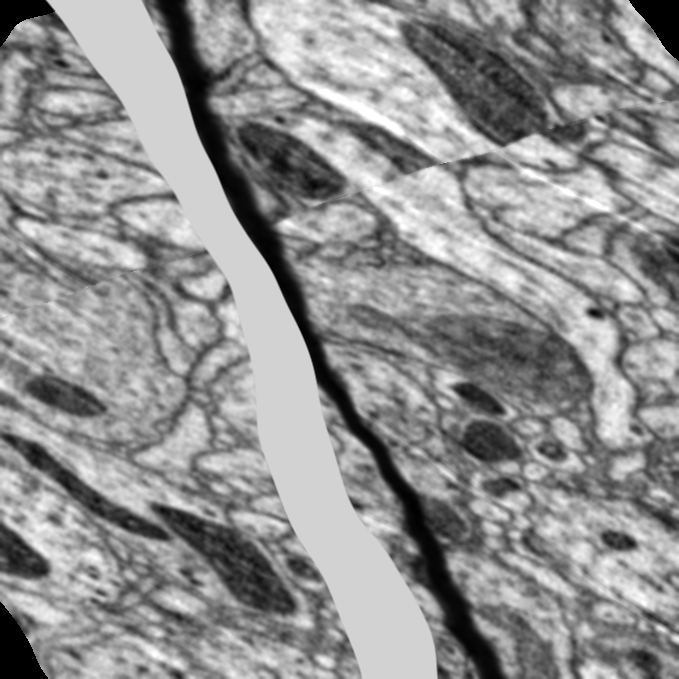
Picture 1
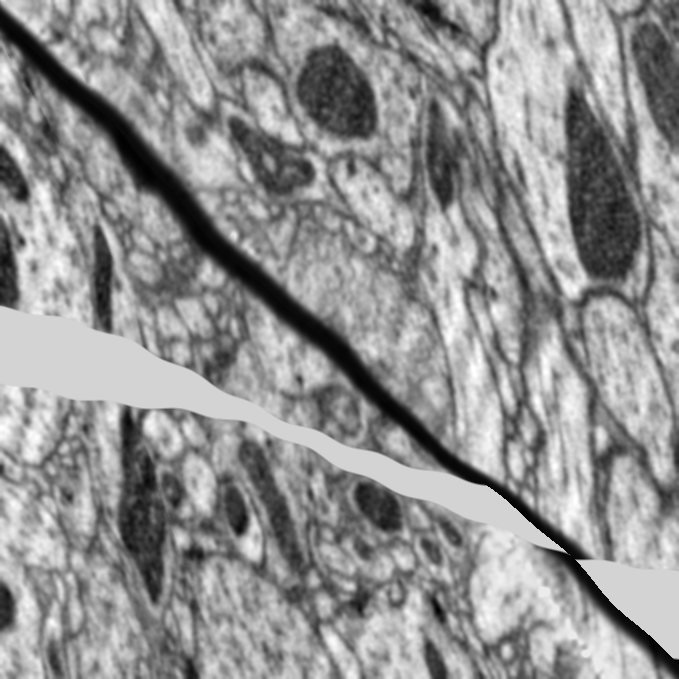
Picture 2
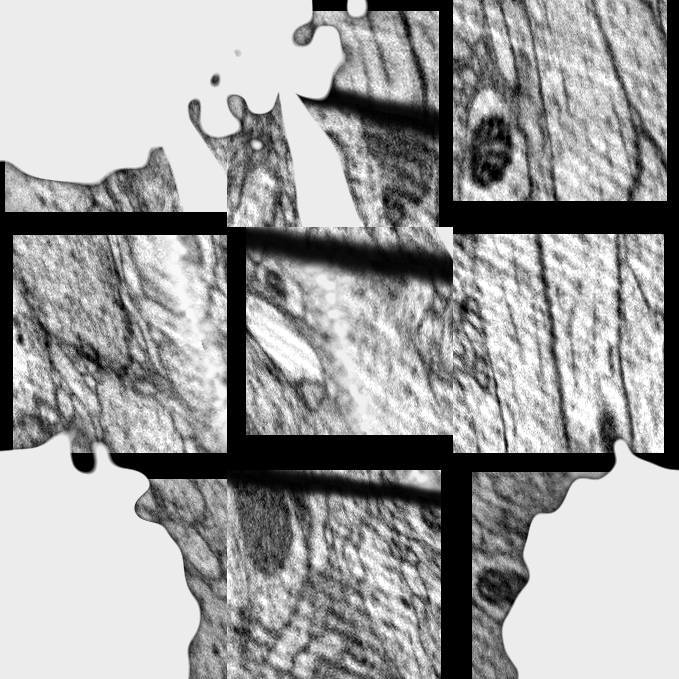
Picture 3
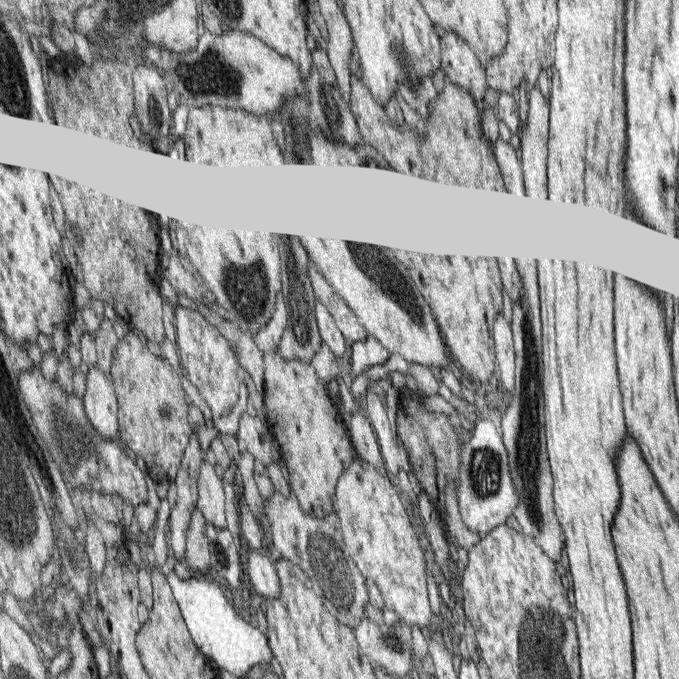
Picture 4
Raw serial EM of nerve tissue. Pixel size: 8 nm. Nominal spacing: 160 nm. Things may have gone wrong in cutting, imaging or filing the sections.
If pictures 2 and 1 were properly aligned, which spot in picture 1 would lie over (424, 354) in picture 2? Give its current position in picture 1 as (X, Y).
(482, 296)

